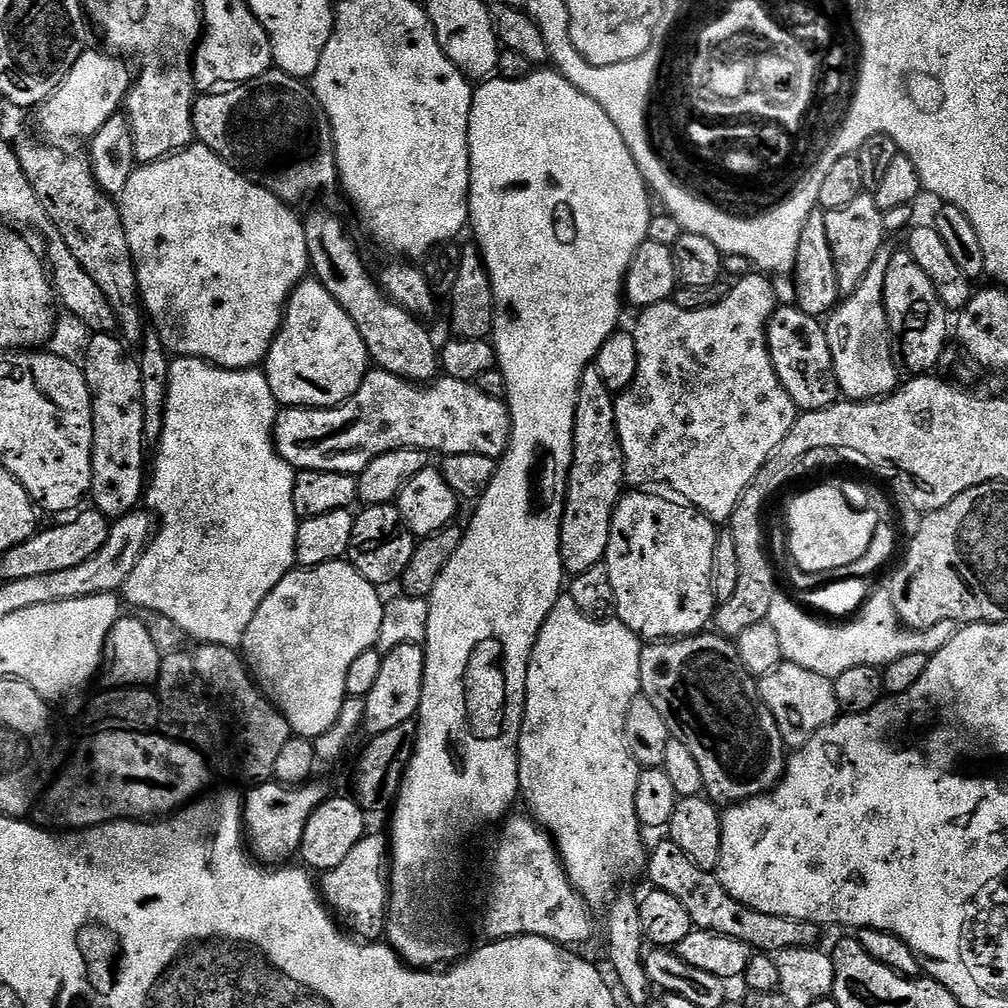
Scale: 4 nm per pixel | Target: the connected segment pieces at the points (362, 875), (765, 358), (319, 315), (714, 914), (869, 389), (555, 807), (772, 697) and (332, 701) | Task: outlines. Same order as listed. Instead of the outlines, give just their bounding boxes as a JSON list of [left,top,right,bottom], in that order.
[[318,835,390,942],[615,274,798,522],[262,278,370,408],[646,838,821,954],[826,246,902,400],[520,594,646,905],[758,662,841,749],[239,560,385,741]]

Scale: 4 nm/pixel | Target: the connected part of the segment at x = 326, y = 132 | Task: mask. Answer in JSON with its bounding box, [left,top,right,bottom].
[192,70,340,206]

